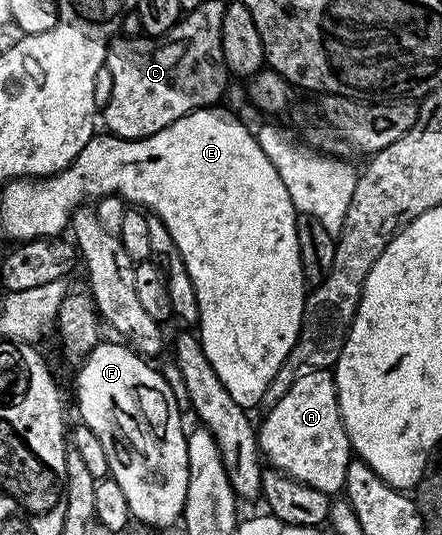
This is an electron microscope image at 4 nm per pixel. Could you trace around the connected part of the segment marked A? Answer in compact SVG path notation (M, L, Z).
M310 370L301 374L296 384L265 412L266 419L257 427L258 448L265 461L287 478L294 478L325 494L337 495L337 490L339 493L346 485L352 451L340 416L333 373Z

